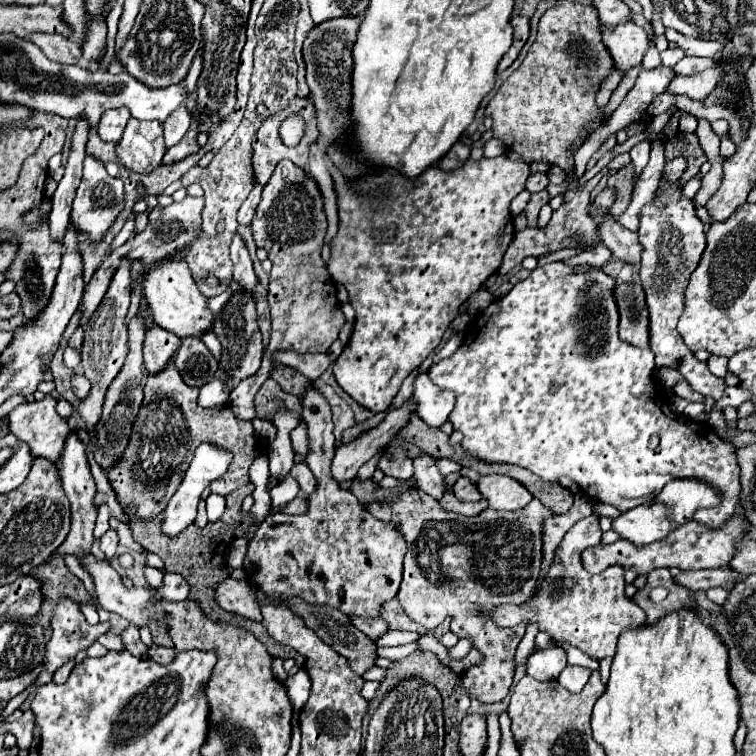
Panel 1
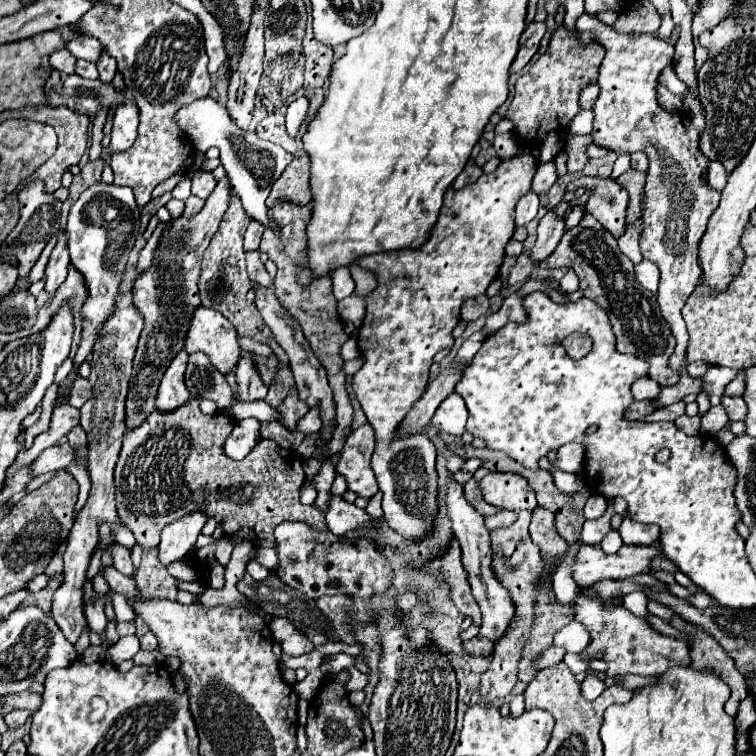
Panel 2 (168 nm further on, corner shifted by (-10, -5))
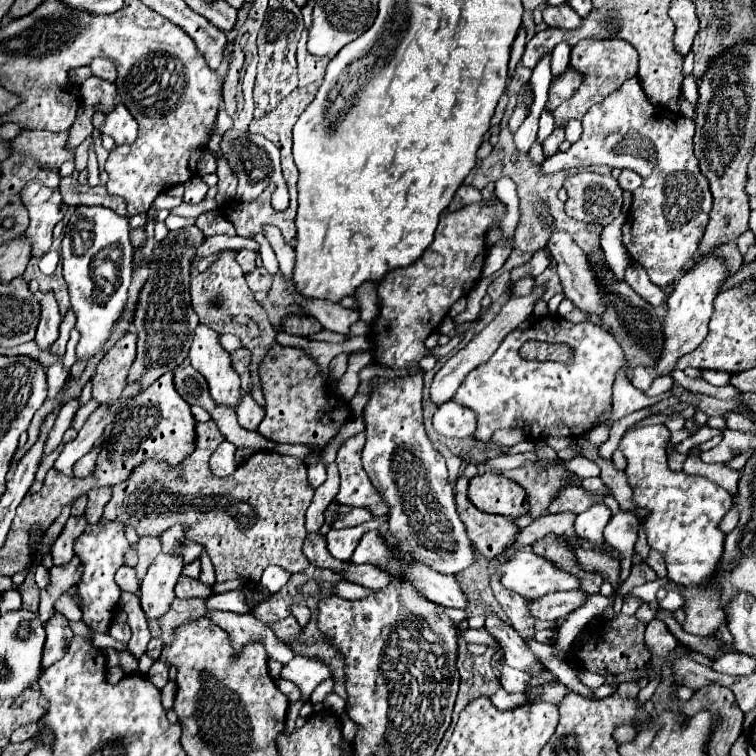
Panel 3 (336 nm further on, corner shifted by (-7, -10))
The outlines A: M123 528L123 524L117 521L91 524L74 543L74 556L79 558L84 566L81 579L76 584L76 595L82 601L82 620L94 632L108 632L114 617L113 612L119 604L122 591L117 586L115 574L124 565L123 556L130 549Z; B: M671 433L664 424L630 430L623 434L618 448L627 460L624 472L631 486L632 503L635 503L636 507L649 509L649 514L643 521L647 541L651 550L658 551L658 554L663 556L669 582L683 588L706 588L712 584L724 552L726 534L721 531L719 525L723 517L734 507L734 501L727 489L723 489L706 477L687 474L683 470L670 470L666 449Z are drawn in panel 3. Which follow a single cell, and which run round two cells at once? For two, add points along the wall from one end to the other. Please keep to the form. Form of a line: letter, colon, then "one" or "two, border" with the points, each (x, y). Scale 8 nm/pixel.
A: one
B: one

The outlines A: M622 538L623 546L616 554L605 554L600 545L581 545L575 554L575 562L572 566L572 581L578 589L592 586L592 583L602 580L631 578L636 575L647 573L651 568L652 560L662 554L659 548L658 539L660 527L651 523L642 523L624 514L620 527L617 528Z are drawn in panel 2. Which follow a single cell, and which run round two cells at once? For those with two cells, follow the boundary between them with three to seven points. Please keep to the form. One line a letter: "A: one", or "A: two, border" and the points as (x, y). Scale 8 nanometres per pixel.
A: two, border (656, 544), (640, 545), (624, 545)

